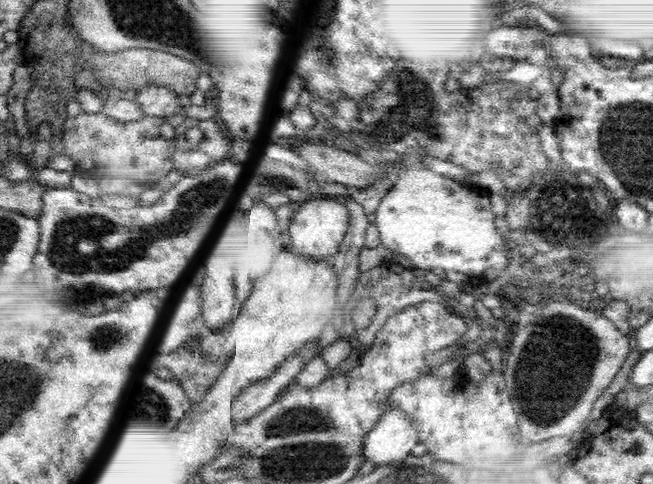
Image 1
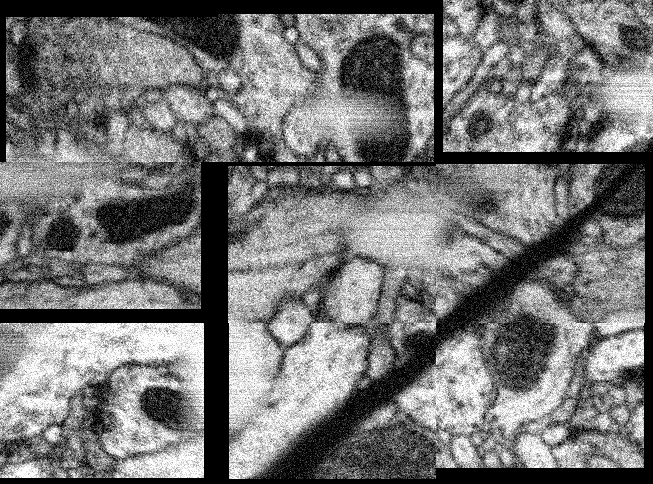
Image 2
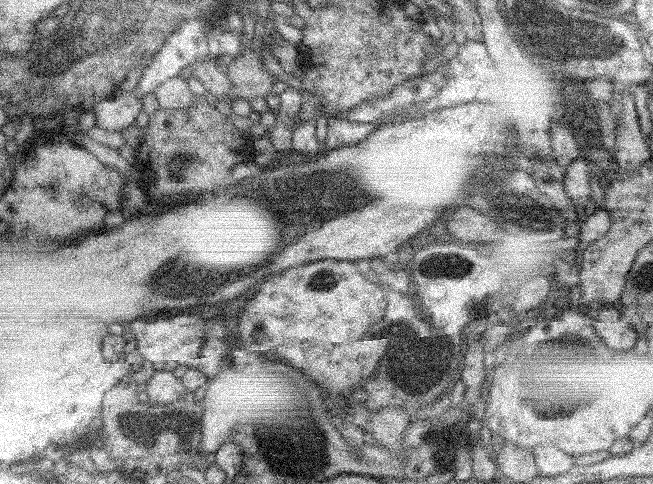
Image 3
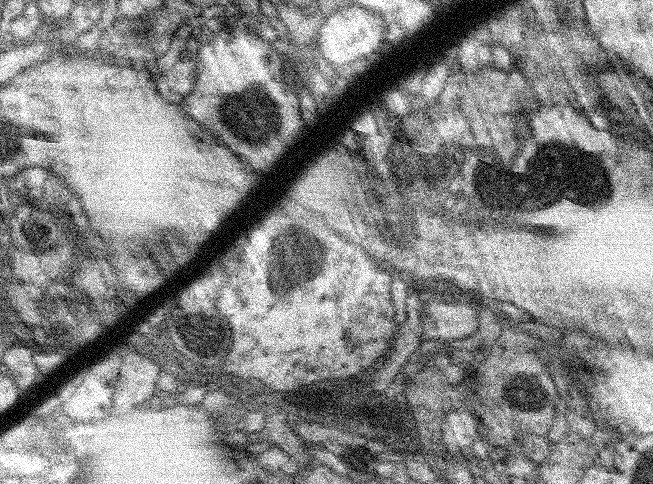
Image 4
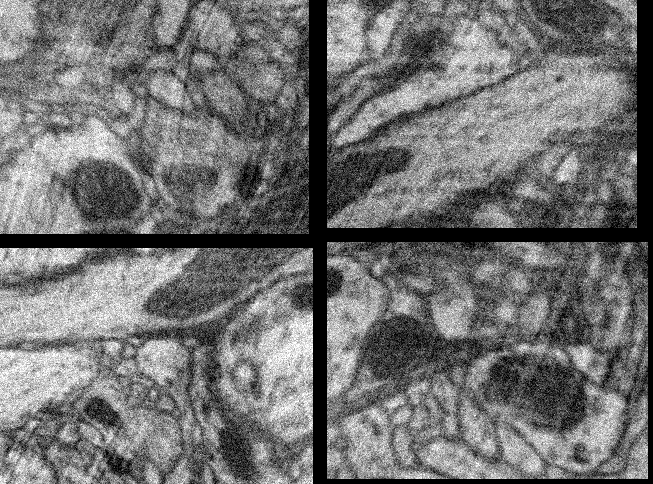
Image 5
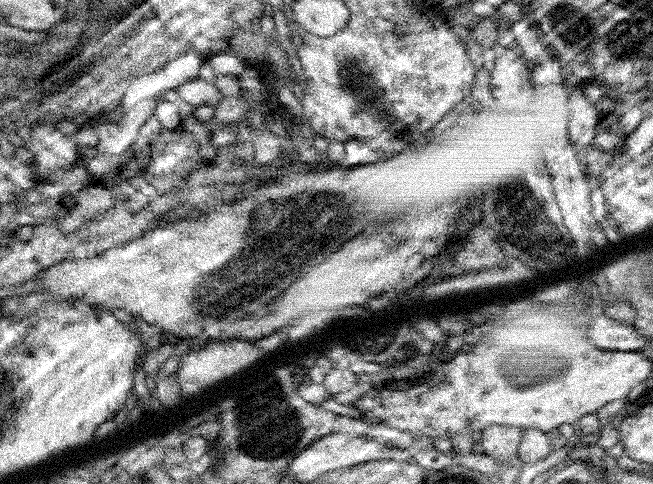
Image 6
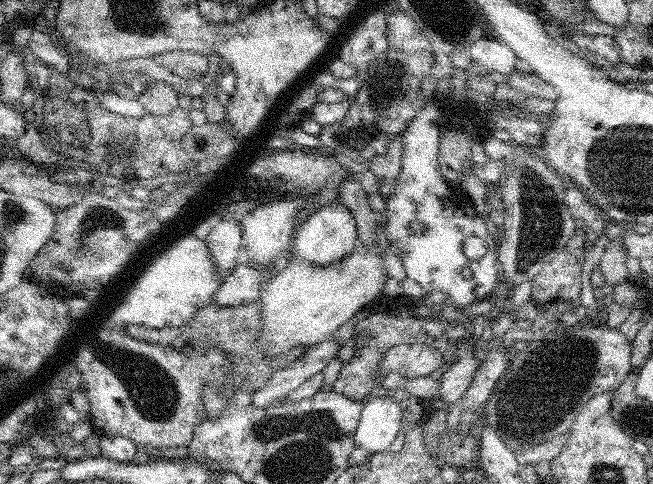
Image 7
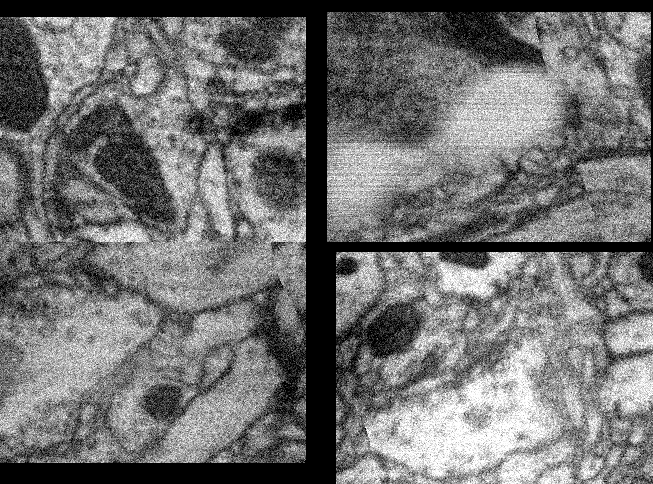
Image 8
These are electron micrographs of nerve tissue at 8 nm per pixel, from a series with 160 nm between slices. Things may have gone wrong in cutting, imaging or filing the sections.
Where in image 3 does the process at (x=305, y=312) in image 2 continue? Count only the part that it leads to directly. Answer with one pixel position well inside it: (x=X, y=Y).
(x=174, y=344)

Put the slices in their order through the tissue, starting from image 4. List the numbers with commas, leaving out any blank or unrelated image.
4, 5, 3, 6, 8, 2, 1, 7

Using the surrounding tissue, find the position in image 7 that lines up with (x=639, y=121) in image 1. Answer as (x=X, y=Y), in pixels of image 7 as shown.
(x=630, y=142)

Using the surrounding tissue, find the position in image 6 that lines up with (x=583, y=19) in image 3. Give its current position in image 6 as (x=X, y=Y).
(x=621, y=16)

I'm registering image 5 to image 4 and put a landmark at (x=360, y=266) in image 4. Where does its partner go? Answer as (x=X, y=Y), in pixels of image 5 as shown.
(x=240, y=308)

